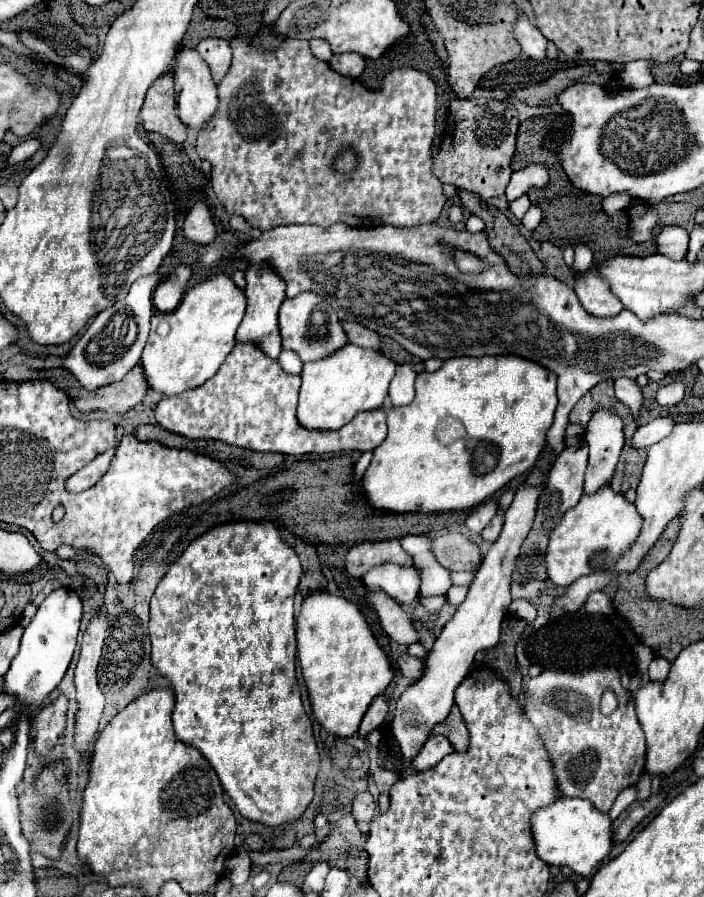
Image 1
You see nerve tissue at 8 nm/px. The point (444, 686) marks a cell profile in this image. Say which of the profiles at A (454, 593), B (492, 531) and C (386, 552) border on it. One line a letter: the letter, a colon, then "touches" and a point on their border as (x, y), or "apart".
A: touches (464, 599)
B: touches (500, 531)
C: apart

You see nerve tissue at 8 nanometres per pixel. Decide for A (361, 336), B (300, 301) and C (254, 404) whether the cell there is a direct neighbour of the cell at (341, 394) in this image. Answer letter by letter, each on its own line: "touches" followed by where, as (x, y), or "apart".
A: touches (364, 348)
B: touches (327, 356)
C: touches (324, 430)

